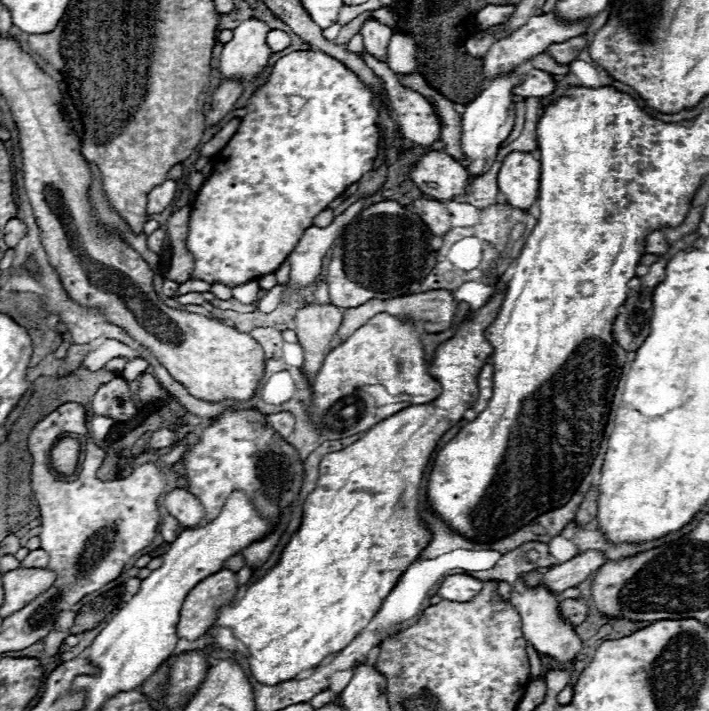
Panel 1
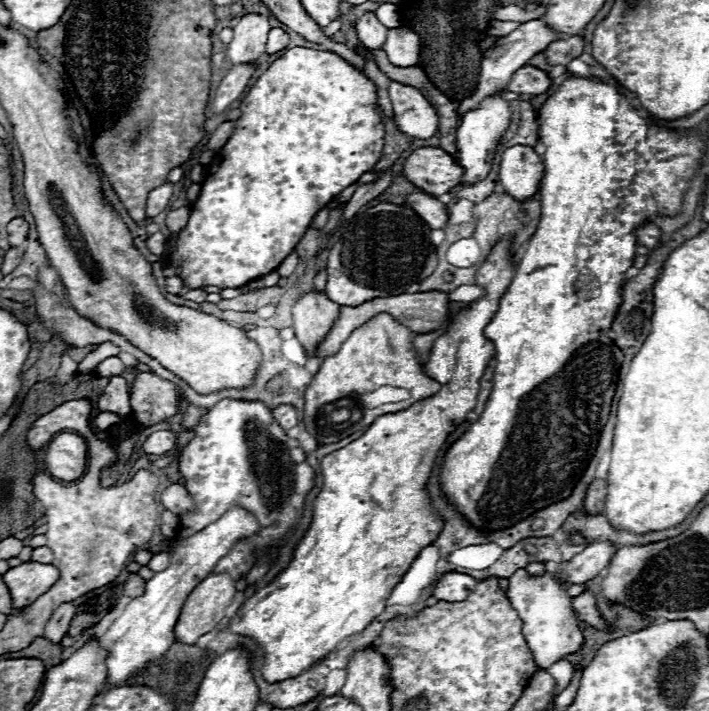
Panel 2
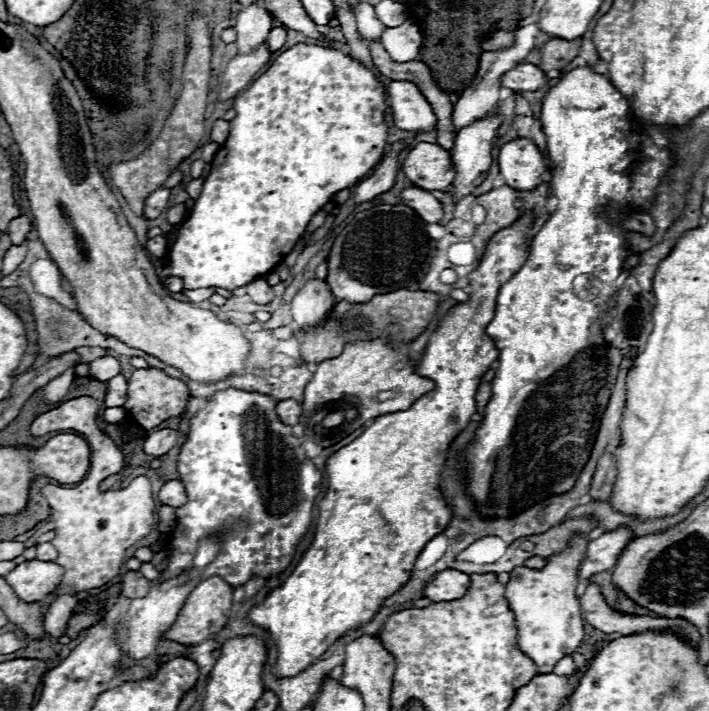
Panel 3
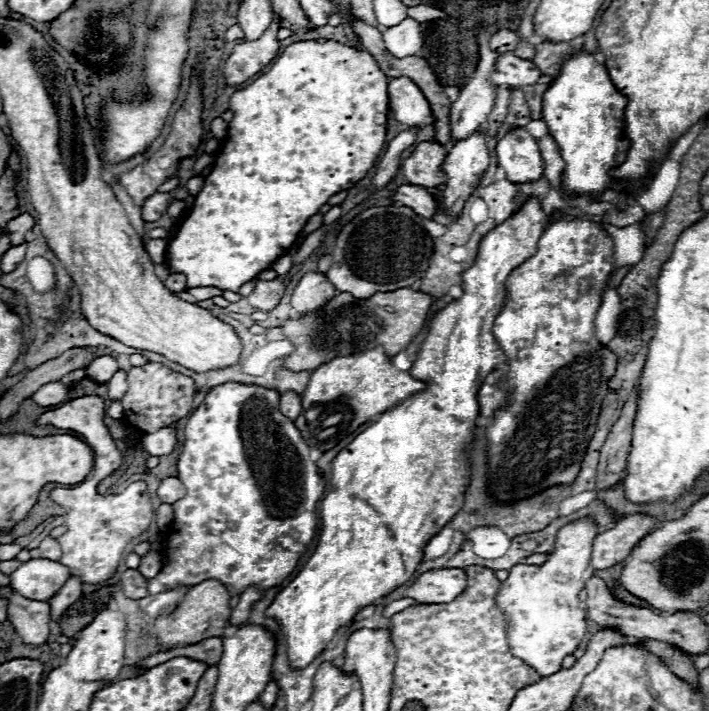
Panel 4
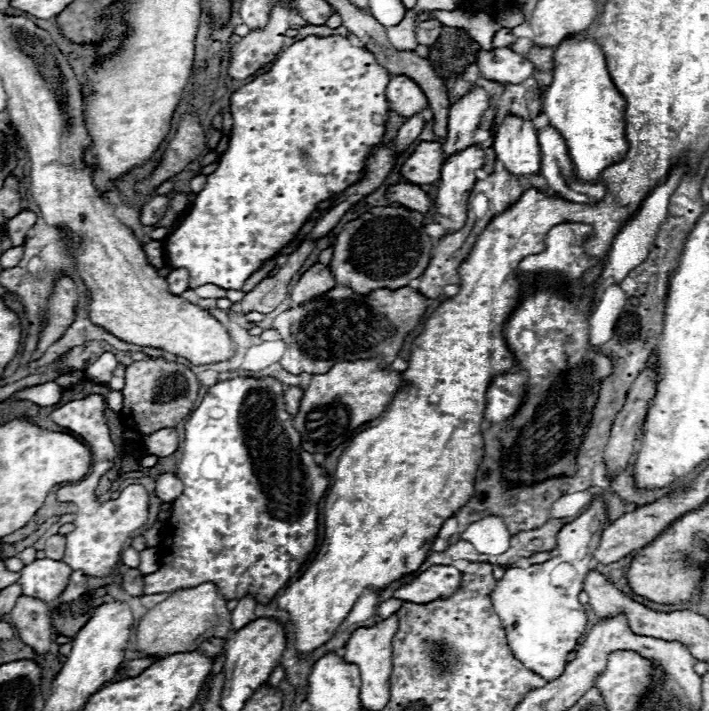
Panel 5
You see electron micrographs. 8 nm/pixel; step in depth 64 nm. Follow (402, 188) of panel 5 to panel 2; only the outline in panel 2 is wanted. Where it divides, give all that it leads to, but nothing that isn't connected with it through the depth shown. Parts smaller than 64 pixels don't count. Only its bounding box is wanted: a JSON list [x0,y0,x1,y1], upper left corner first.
[406,192,448,228]

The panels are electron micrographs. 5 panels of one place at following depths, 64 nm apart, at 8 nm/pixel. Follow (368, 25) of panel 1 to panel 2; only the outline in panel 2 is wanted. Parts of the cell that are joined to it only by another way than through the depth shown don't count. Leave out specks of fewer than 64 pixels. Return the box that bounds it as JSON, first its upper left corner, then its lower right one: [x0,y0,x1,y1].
[356,12,388,50]

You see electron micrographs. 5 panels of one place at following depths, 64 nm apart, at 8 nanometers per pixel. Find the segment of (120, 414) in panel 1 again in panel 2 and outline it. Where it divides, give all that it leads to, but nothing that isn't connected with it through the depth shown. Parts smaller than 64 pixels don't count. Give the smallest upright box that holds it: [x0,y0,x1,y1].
[98,376,130,416]

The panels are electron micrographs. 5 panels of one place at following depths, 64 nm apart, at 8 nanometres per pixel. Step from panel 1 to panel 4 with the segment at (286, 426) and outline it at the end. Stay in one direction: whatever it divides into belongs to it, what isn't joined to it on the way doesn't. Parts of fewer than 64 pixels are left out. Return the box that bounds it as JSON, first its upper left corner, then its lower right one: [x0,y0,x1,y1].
[280,392,302,420]

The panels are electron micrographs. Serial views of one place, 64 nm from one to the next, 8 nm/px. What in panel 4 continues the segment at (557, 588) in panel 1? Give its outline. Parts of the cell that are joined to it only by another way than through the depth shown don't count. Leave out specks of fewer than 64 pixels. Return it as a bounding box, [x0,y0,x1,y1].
[590,512,656,570]

